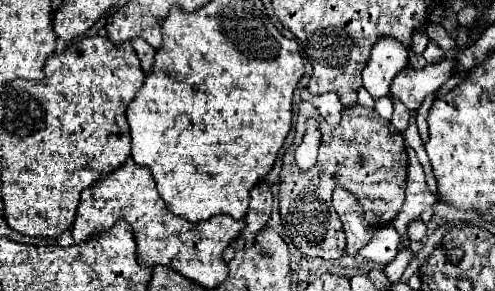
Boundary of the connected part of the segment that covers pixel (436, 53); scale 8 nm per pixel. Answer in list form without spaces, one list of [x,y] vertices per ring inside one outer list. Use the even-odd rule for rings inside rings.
[[[430,40],[422,55],[428,64],[436,64],[445,59],[442,49],[433,40]]]

